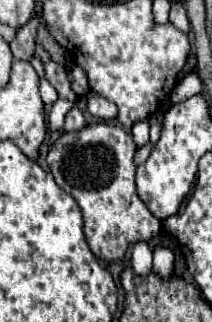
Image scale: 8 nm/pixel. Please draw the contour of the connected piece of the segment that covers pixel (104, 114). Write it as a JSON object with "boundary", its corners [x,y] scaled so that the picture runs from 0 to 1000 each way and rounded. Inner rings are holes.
{"boundary":[[[410,289],[401,295],[401,326],[410,326],[410,339],[420,339],[420,351],[429,357],[448,357],[448,363],[467,363],[467,370],[533,370],[533,363],[552,363],[552,332],[524,320],[524,314],[505,314],[495,301],[476,301],[467,289]]]}

